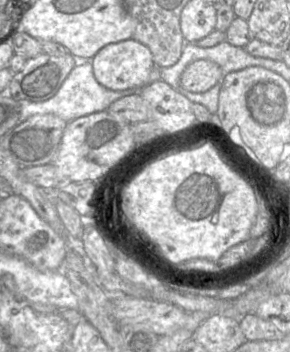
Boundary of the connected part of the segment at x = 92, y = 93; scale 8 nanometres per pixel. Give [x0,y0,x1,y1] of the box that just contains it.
[19,58,141,123]

